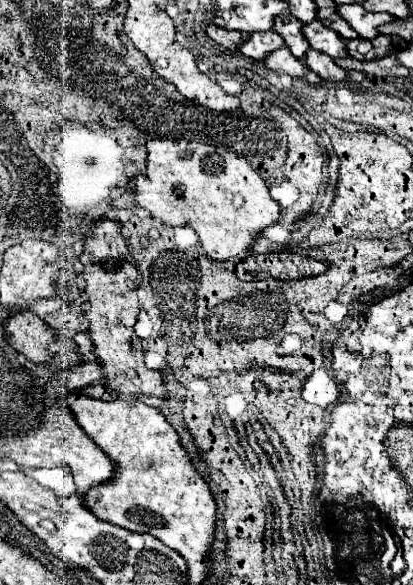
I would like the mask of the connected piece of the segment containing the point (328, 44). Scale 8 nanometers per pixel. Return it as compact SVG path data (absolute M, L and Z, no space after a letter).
M320 20L304 24L302 34L310 42L310 48L314 48L318 52L324 52L332 58L348 56L348 52L344 48L344 40L336 32L328 32L328 28Z

